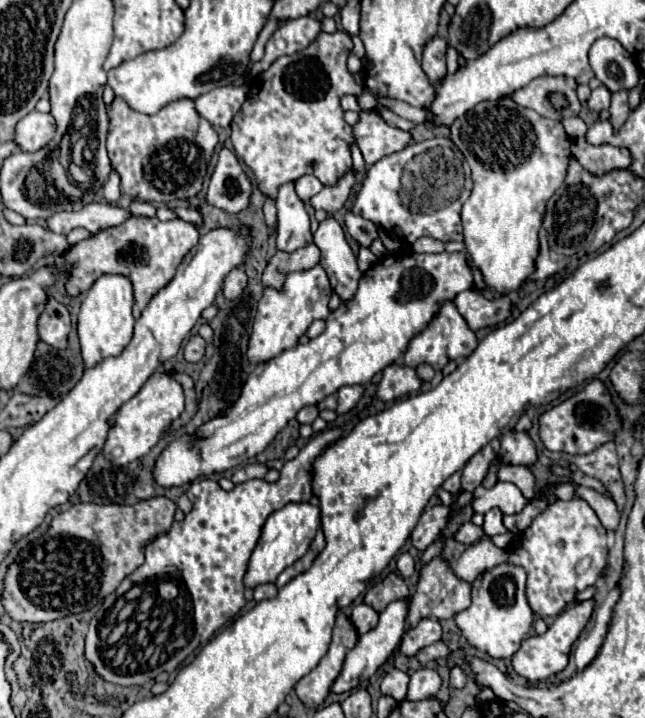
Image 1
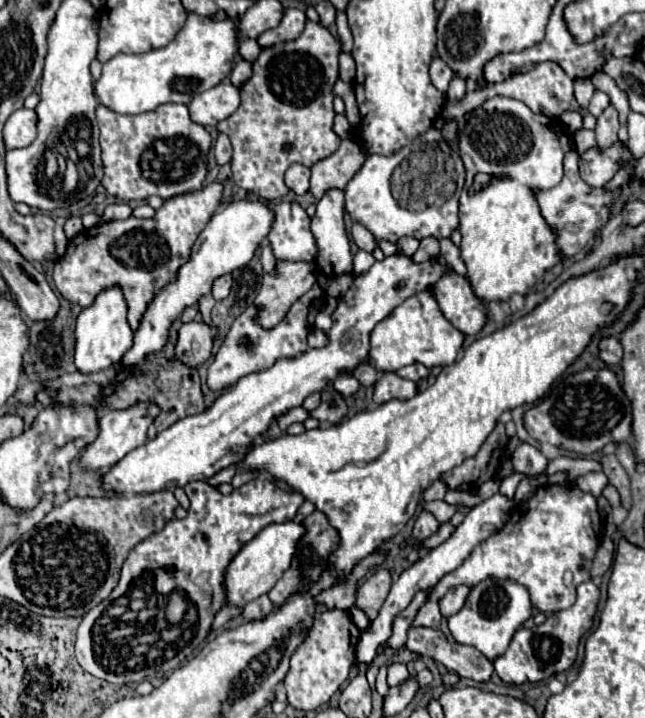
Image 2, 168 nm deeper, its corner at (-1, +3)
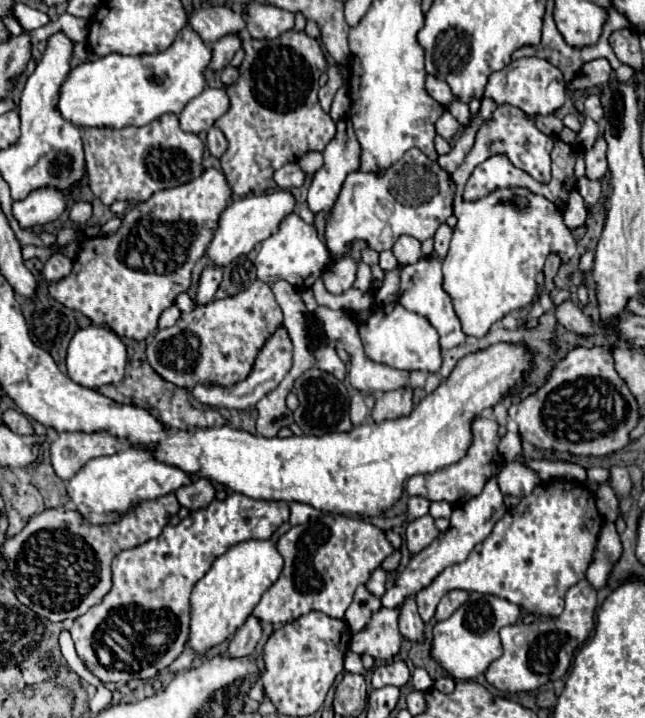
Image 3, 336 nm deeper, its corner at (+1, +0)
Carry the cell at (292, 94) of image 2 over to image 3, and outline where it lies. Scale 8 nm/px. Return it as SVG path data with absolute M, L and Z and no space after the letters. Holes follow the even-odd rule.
M291 30L275 40L245 40L243 32L243 50L245 60L239 66L239 80L233 86L223 86L225 92L231 94L231 108L215 122L215 126L225 134L229 142L227 152L221 156L221 168L235 196L275 190L275 170L291 160L299 160L299 156L307 152L323 152L323 148L335 138L335 122L329 114L323 112L317 98L319 86L315 86L315 80L319 80L319 76L327 70L327 60L321 44L315 38L307 36L305 32Z

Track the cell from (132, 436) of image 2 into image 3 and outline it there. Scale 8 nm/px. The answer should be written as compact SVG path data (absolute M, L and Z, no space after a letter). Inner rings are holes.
M61 432L57 440L51 442L51 462L55 468L55 474L63 480L71 480L87 460L93 460L97 456L111 456L125 448L125 440L119 436L113 436L109 432Z

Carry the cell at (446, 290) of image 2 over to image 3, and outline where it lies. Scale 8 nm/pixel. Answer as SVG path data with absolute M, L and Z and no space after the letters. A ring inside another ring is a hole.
M429 256L423 258L415 264L409 264L403 268L401 274L401 290L399 290L399 302L411 310L417 312L421 316L425 316L439 332L441 336L441 348L449 350L453 346L459 346L465 342L465 332L461 330L459 318L455 316L453 304L451 304L451 296L447 296L447 292L443 290L443 272L441 272L441 260Z

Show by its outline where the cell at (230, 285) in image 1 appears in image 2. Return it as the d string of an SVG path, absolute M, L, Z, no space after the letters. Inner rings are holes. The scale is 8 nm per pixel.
M221 275L213 281L213 287L211 287L211 295L215 301L221 301L229 295L229 289L231 289L231 275Z

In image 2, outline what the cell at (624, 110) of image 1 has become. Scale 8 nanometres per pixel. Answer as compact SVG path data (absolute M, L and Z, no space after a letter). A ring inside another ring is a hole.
M609 105L601 117L597 117L597 127L595 131L595 139L597 139L597 147L603 151L607 147L611 147L617 141L617 129L619 129L619 119L617 119L617 111Z

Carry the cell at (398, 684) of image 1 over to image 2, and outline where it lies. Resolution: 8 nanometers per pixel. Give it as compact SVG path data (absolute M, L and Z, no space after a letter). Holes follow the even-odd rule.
M391 663L387 667L387 685L389 687L399 685L399 683L403 683L407 679L409 679L409 671L407 671L407 667L403 663Z

